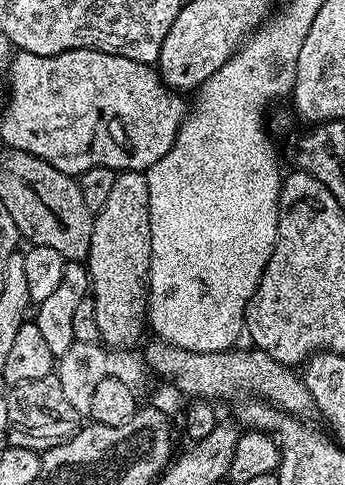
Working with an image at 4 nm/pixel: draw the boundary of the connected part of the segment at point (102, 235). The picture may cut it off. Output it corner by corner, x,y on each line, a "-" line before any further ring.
119,172
109,199
100,212
94,213
94,218
93,242
89,242
85,263
89,294
97,310
97,326
101,326
100,339
111,350
120,348
127,352
130,348
138,349
144,343
143,328
145,332
151,283
149,182
146,175
142,172

